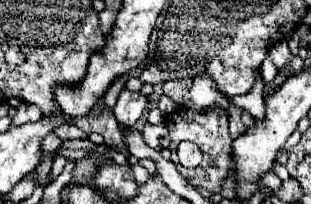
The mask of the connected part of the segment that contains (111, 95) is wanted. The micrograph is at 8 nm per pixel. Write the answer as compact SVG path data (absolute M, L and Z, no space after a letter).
M119 78L107 92L105 92L105 106L109 106L109 108L113 108L113 104L115 104L115 100L117 100L117 96L121 94L121 90L125 88L125 80L123 78Z

